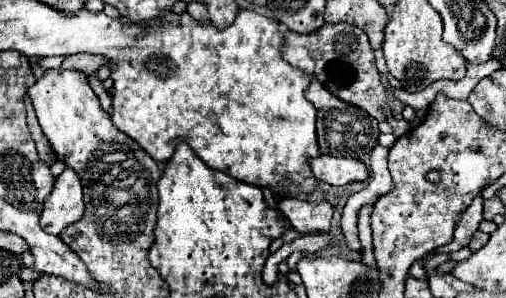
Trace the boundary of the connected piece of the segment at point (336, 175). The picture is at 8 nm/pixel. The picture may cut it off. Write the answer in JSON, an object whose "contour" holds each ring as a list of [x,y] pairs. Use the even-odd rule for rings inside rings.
{"contour":[[[319,155],[311,161],[311,171],[317,181],[329,185],[347,185],[347,183],[363,183],[369,179],[369,171],[359,159],[337,159],[331,155]]]}

